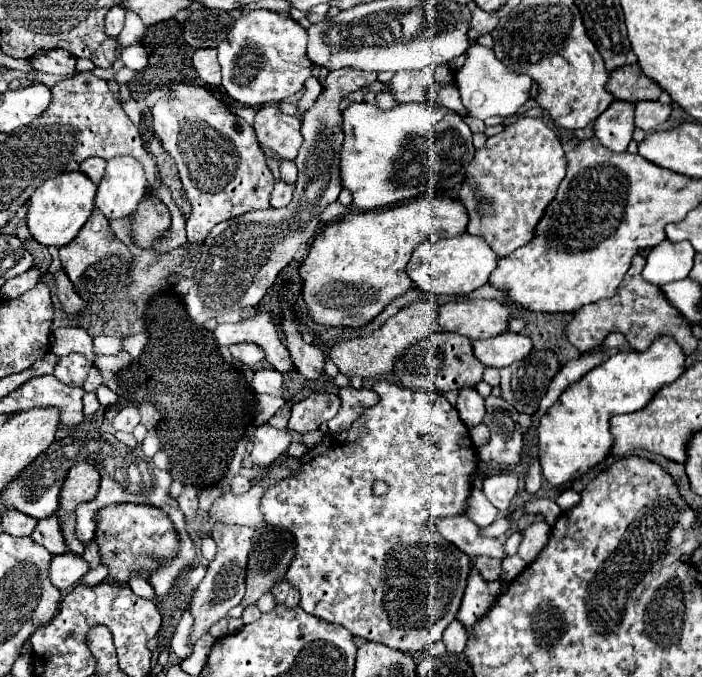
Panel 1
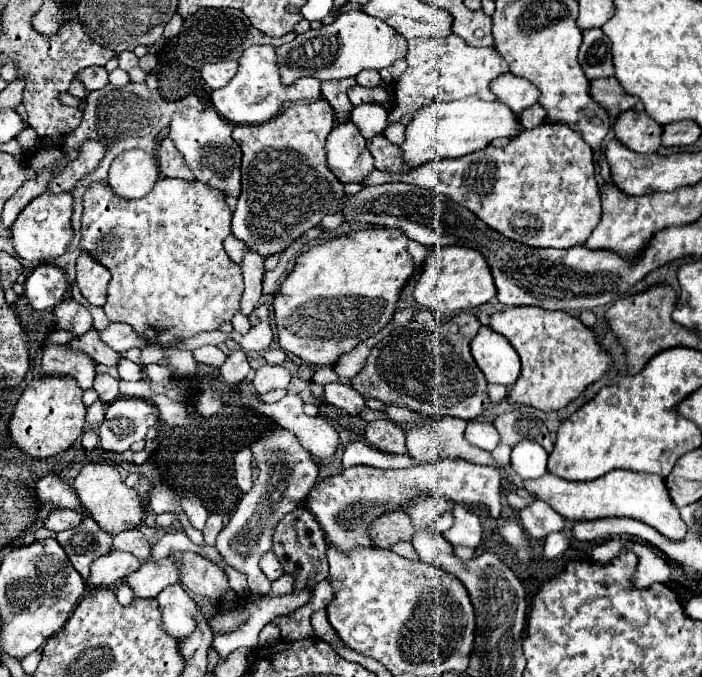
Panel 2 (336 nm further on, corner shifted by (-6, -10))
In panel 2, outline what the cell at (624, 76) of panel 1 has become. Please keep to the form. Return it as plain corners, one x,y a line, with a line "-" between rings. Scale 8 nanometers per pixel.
614,76
592,80
590,82
590,96
600,106
604,106
610,116
618,116
626,110
632,110
638,104
638,98
626,94

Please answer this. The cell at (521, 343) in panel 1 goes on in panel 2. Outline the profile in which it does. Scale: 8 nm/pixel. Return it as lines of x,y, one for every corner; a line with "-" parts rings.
482,326
472,340
472,356
492,384
512,386
520,376
520,356
498,332

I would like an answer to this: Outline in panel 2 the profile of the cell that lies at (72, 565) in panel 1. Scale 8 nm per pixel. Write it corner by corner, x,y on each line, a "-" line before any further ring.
110,552
92,562
90,576
86,578
86,582
96,588
112,586
116,582
122,582
122,578
130,576
140,566
142,566
142,562
128,552

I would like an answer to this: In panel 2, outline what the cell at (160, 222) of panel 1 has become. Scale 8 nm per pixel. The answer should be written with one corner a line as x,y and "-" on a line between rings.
160,178
150,194
140,200
124,200
124,198
114,198
112,190
108,184
92,184
90,190
84,194
84,216
82,216
82,242
80,250
86,250
92,258
96,258
102,266
106,266
112,272
112,282
108,286
108,302
104,304
104,312
110,318
110,322
124,322
130,324
134,330
138,330
148,344
172,344
182,338
194,336
204,330
218,330
222,322
230,322
232,316
238,312
240,296
242,296
242,272
236,262
230,260
226,250
222,248
224,238
230,234
230,220
232,212
224,200
224,194
210,186
202,186
200,182
182,182
178,178

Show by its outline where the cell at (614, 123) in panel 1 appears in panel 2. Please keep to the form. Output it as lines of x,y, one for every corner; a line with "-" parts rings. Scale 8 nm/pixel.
622,112
614,124
614,134
626,148
640,154
660,148
660,124
646,112

